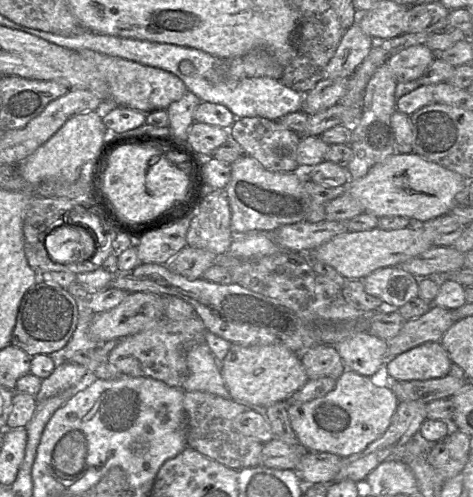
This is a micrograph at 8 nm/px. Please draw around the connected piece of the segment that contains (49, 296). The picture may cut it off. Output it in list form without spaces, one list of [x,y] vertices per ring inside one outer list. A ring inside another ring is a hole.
[[[36,283],[23,296],[11,336],[11,345],[25,351],[29,356],[51,355],[56,357],[58,352],[66,346],[71,339],[78,322],[78,307],[76,299],[57,283]]]

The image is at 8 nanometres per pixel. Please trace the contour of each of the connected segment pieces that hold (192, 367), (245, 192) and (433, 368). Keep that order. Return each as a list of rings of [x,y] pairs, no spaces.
[[[206,343],[190,347],[186,352],[189,375],[182,386],[184,392],[203,391],[229,399],[230,393],[216,360]]]
[[[242,155],[231,165],[231,178],[225,188],[231,210],[231,230],[234,235],[273,233],[286,224],[305,220],[310,196],[305,190],[301,172],[273,172],[265,169],[255,158]]]
[[[426,342],[387,362],[391,381],[429,380],[442,378],[449,373],[452,361],[441,342]]]

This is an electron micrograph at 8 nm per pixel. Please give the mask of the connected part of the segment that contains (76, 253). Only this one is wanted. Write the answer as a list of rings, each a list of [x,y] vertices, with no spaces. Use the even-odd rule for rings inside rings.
[[[65,224],[53,229],[45,237],[44,244],[50,258],[60,264],[83,262],[96,247],[95,234],[76,224]]]

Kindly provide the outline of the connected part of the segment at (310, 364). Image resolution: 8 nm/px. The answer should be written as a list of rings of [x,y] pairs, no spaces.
[[[317,344],[301,353],[301,362],[308,380],[324,377],[338,379],[346,367],[333,345]]]

